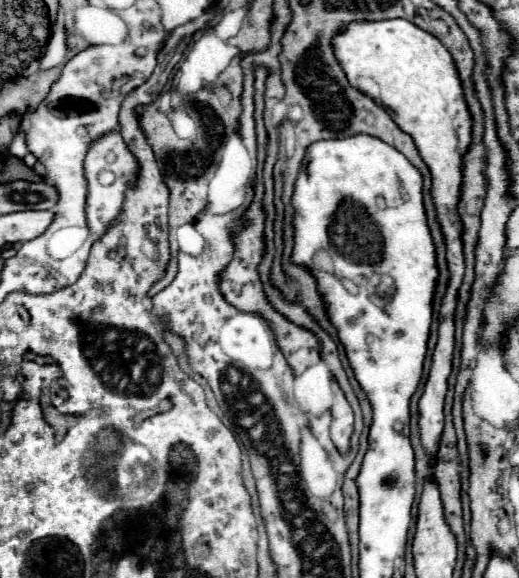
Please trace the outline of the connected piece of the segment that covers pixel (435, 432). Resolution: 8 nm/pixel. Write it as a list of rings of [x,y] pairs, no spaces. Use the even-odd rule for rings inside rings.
[[[388,19],[380,23],[350,23],[344,33],[334,39],[336,59],[344,67],[348,81],[358,91],[364,91],[376,103],[380,103],[396,125],[412,135],[420,157],[432,173],[432,195],[438,211],[438,223],[446,237],[446,259],[450,267],[450,283],[442,299],[438,343],[432,355],[430,377],[420,397],[420,437],[430,457],[430,465],[436,465],[440,439],[444,431],[444,397],[448,391],[448,377],[452,373],[454,355],[454,311],[458,303],[458,289],[464,279],[464,249],[462,249],[462,217],[458,203],[462,195],[462,167],[464,155],[472,145],[472,115],[466,105],[462,79],[458,75],[452,53],[432,33],[418,29],[406,19]]]

